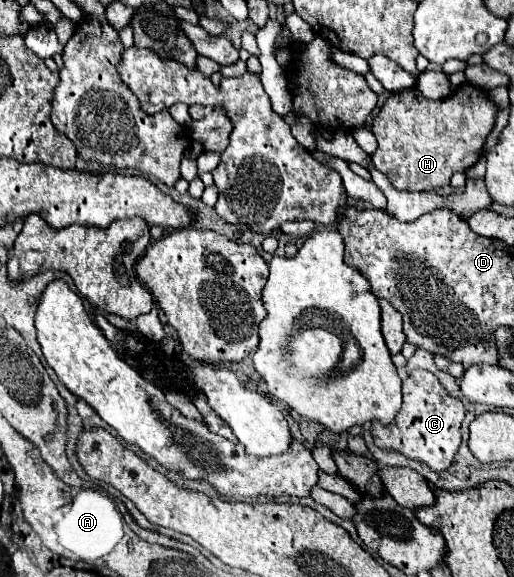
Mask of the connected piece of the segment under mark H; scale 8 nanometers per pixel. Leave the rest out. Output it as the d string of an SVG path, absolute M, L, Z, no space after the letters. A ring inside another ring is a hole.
M468 81L464 85L460 85L456 91L452 91L452 95L448 95L440 101L426 99L416 87L392 93L372 123L372 133L378 141L378 149L370 155L372 165L374 165L374 169L382 171L396 189L430 191L430 189L446 187L450 183L452 173L466 171L478 163L478 159L482 157L484 143L494 129L496 113L498 113L498 107L492 101L490 93Z

